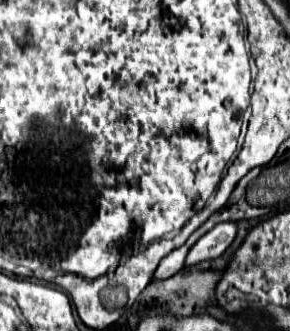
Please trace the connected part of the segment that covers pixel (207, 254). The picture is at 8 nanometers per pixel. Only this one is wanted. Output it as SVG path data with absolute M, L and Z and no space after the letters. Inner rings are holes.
M222 222L214 226L210 232L206 232L188 252L186 266L196 266L206 260L214 260L224 254L224 250L232 244L236 236L236 224L234 222Z

